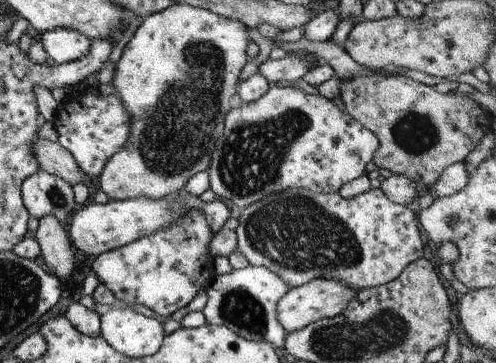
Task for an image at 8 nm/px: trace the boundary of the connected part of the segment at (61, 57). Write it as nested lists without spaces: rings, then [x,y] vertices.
[[[54,28],[42,32],[39,43],[47,58],[56,64],[62,64],[82,58],[89,50],[90,40],[72,29]]]

